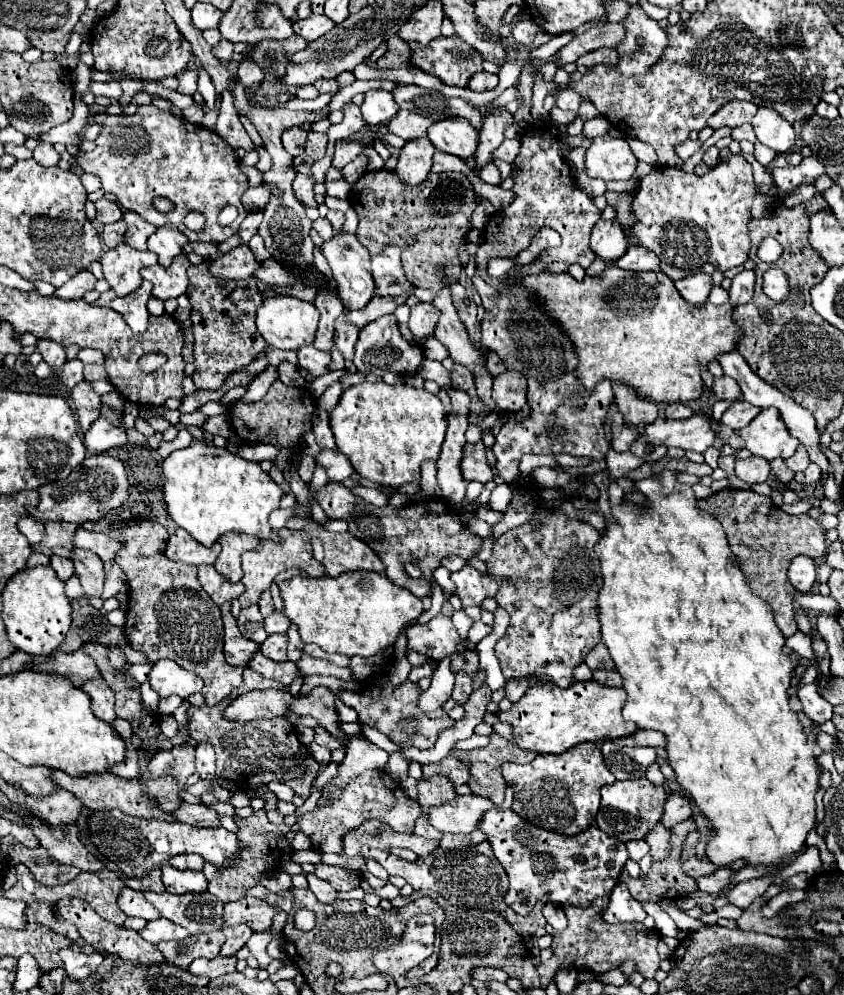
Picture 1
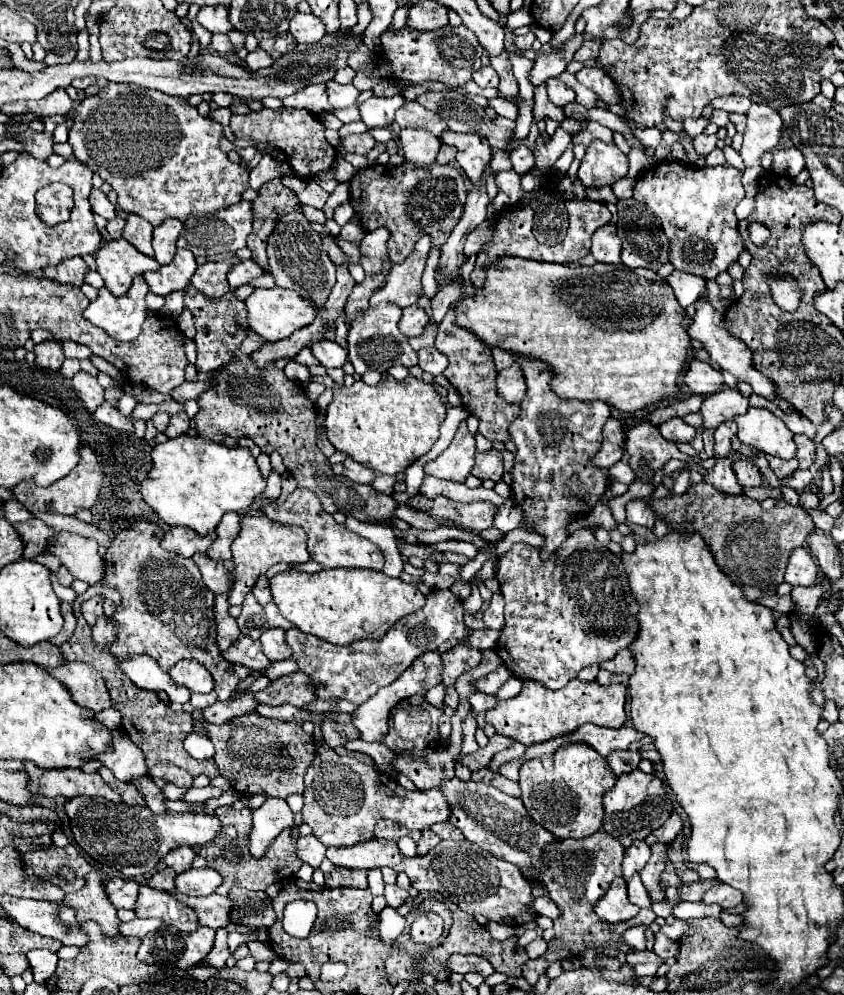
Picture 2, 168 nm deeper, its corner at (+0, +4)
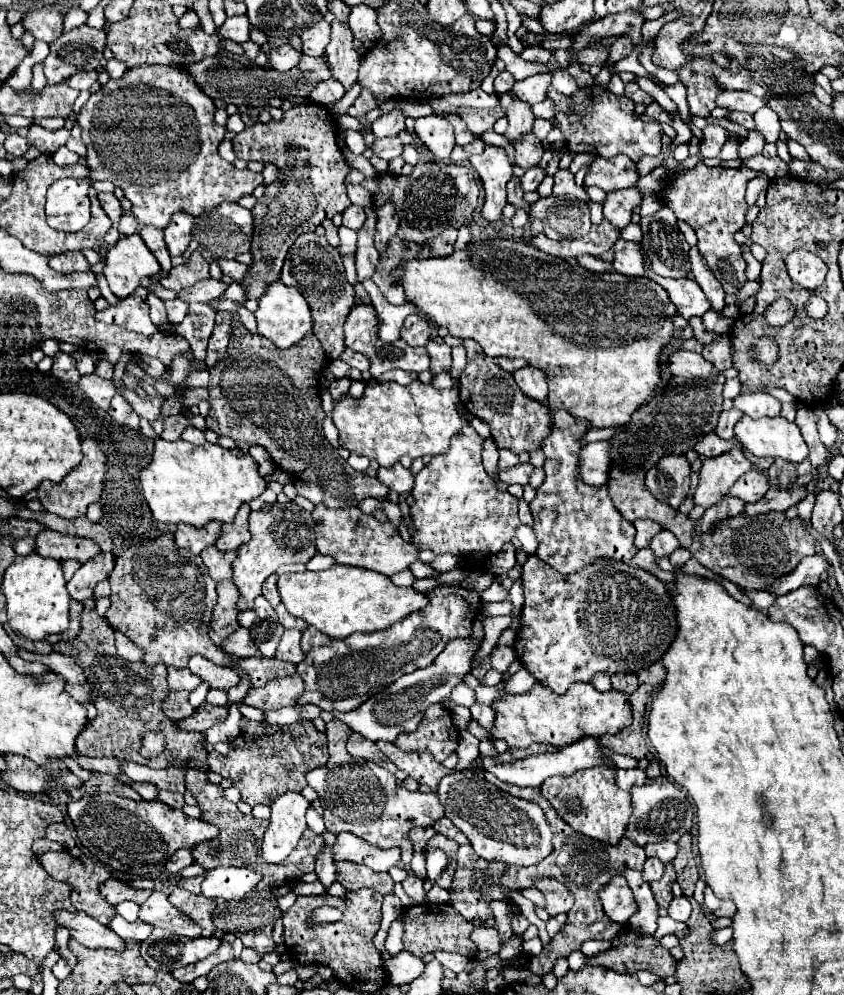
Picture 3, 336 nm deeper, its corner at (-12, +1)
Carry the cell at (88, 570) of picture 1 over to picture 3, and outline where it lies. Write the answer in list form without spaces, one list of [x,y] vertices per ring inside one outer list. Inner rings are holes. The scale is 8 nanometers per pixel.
[[[45,530],[45,532],[39,532],[35,536],[35,552],[39,552],[39,556],[49,556],[49,558],[55,558],[59,562],[77,560],[77,562],[85,564],[101,550],[89,538],[63,536],[59,532]]]

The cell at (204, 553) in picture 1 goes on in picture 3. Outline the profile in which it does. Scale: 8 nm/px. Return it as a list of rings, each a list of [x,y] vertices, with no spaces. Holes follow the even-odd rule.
[[[211,520],[201,528],[179,522],[177,530],[175,530],[175,544],[179,548],[191,550],[193,554],[199,554],[205,546],[215,544],[219,534],[221,534],[221,522],[219,520]]]

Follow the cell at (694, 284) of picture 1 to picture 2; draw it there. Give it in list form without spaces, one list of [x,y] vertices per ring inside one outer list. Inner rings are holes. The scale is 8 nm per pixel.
[[[673,271],[669,277],[667,277],[669,285],[673,287],[675,291],[675,297],[677,301],[681,303],[681,307],[689,307],[691,303],[695,303],[701,293],[705,291],[705,279],[703,277],[697,277],[697,275],[691,275],[691,273],[681,273],[681,271]]]

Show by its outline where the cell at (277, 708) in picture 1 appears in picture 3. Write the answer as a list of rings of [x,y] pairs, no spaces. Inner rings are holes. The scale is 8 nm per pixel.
[[[203,702],[195,708],[195,712],[187,718],[175,720],[177,728],[185,732],[207,732],[213,724],[221,724],[227,718],[227,706],[211,706]]]

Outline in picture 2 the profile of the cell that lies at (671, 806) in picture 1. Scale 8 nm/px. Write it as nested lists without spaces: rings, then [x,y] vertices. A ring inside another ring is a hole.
[[[673,811],[671,813],[671,817],[659,827],[659,829],[655,829],[645,841],[651,845],[651,843],[657,843],[657,841],[661,841],[661,843],[669,843],[669,841],[673,841],[677,835],[679,835],[679,831],[683,829],[683,819]]]

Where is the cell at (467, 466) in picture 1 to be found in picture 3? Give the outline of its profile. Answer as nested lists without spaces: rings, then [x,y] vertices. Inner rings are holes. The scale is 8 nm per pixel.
[[[519,464],[515,468],[509,468],[509,470],[503,470],[499,474],[499,480],[505,482],[505,484],[529,484],[529,476],[533,472],[533,466],[531,464]]]

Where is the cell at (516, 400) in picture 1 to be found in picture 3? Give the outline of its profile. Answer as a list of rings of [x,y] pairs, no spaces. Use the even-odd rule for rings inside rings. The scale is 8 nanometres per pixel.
[[[525,366],[517,372],[513,372],[513,378],[517,382],[517,386],[521,386],[521,390],[535,400],[545,400],[547,398],[547,376],[545,372]]]

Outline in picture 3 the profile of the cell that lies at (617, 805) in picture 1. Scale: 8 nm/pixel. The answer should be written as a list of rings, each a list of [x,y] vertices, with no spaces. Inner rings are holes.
[[[665,776],[647,780],[645,786],[641,788],[633,788],[631,802],[633,802],[633,812],[627,826],[627,838],[633,840],[635,844],[645,846],[649,842],[661,842],[661,840],[677,842],[693,826],[693,816],[695,816],[693,798]]]

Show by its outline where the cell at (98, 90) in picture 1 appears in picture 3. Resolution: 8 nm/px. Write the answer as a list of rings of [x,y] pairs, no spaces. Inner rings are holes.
[[[79,72],[79,74],[73,74],[67,84],[75,90],[89,90],[93,86],[93,82],[97,80],[97,72]]]

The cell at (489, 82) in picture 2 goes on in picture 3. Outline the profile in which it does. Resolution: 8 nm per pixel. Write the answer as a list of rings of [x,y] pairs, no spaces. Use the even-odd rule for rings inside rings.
[[[503,70],[503,72],[499,72],[499,76],[495,78],[495,92],[497,92],[497,94],[505,94],[505,92],[509,92],[509,90],[513,88],[513,84],[515,84],[513,76],[511,76],[507,70]]]

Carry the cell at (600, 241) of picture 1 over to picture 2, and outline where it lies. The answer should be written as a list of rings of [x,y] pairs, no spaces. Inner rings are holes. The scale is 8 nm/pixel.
[[[607,223],[591,237],[591,255],[601,263],[621,263],[621,239],[615,225]]]

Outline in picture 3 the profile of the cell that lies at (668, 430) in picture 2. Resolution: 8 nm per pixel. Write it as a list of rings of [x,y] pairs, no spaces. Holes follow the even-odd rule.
[[[709,434],[709,436],[703,436],[697,442],[695,450],[705,458],[715,458],[715,456],[721,456],[721,454],[729,452],[733,446],[737,446],[735,438],[733,440],[721,440],[717,434]]]

